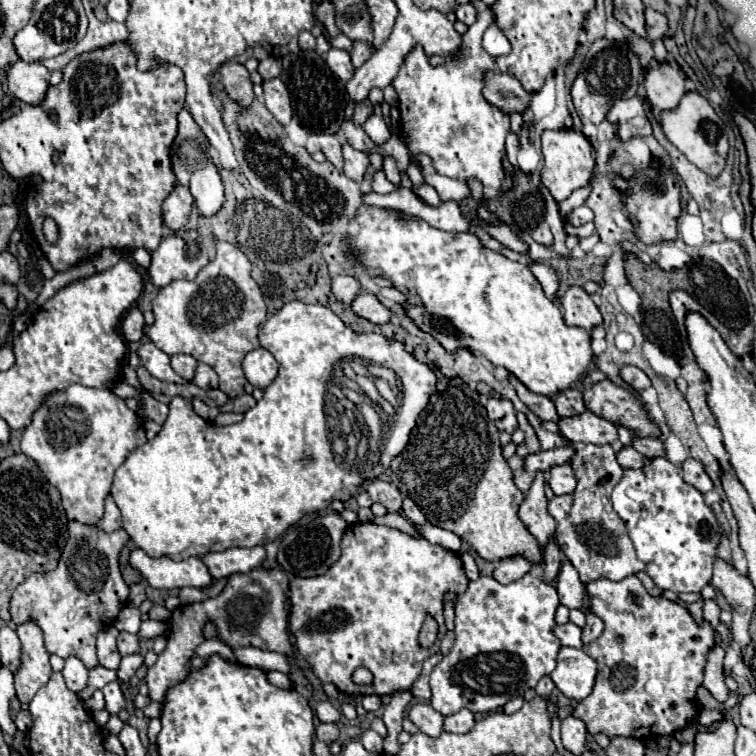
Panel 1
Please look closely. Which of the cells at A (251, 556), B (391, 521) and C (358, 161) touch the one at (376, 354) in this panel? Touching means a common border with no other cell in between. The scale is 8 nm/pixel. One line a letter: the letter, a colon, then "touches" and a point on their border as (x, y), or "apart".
A: touches (232, 547)
B: apart
C: apart

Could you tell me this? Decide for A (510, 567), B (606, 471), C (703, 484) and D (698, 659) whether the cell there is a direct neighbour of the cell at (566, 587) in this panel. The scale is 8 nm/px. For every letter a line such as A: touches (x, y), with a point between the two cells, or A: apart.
A: apart
B: touches (576, 570)
C: apart
D: touches (586, 591)

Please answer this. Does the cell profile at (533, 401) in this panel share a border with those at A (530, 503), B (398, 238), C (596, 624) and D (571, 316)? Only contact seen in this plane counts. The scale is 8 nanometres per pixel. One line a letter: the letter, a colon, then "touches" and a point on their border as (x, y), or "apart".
A: apart
B: touches (529, 388)
C: apart
D: apart

